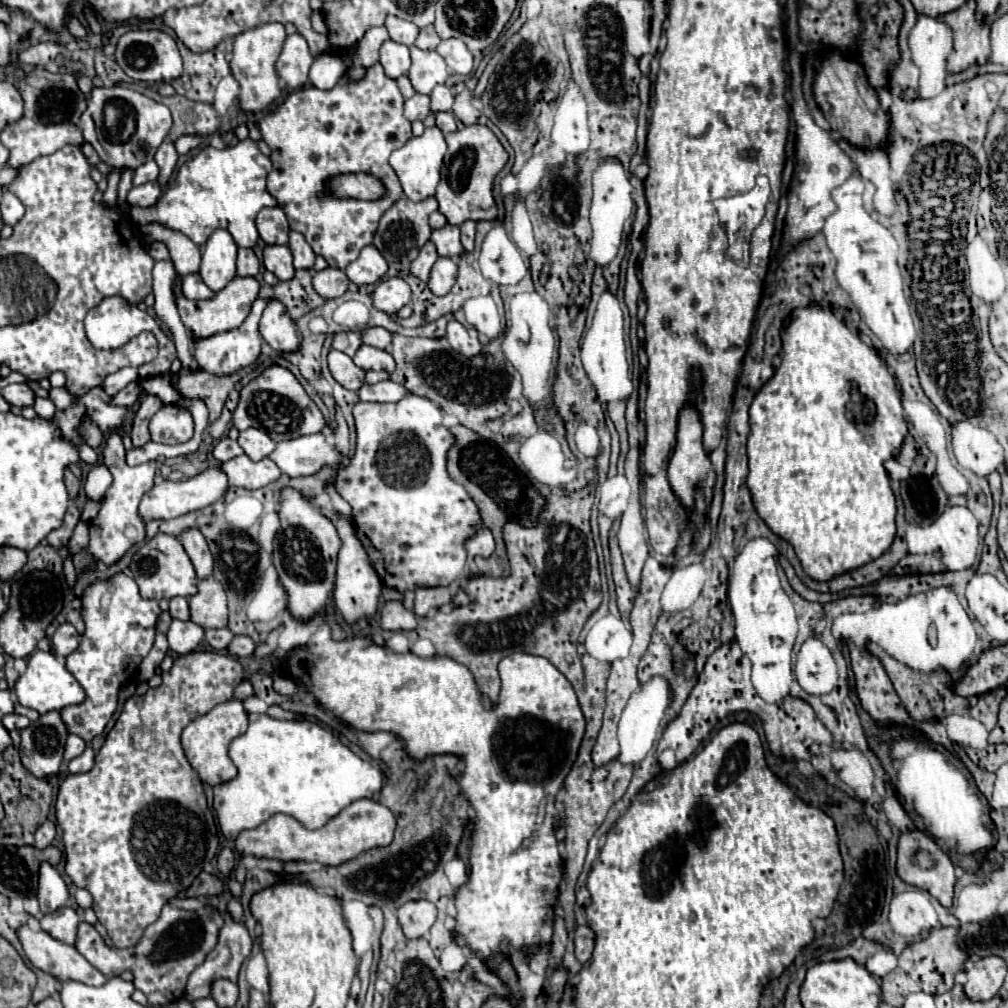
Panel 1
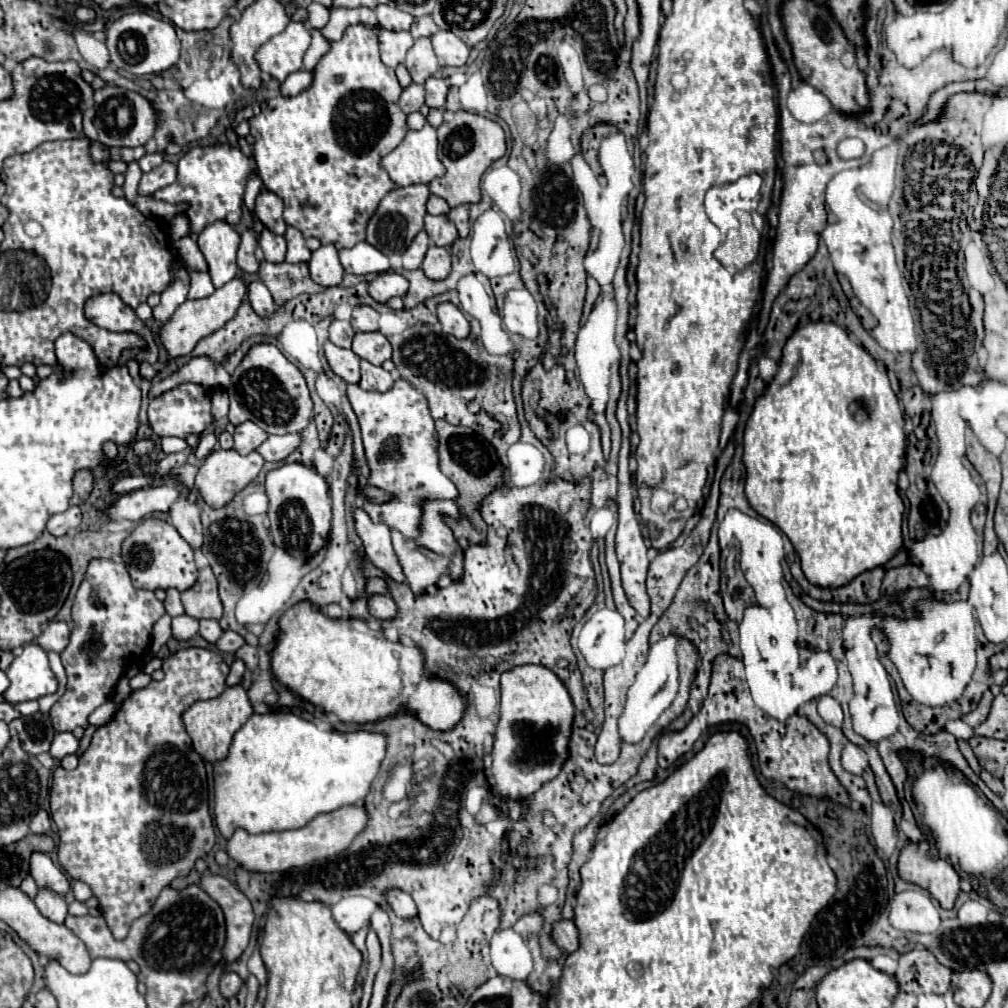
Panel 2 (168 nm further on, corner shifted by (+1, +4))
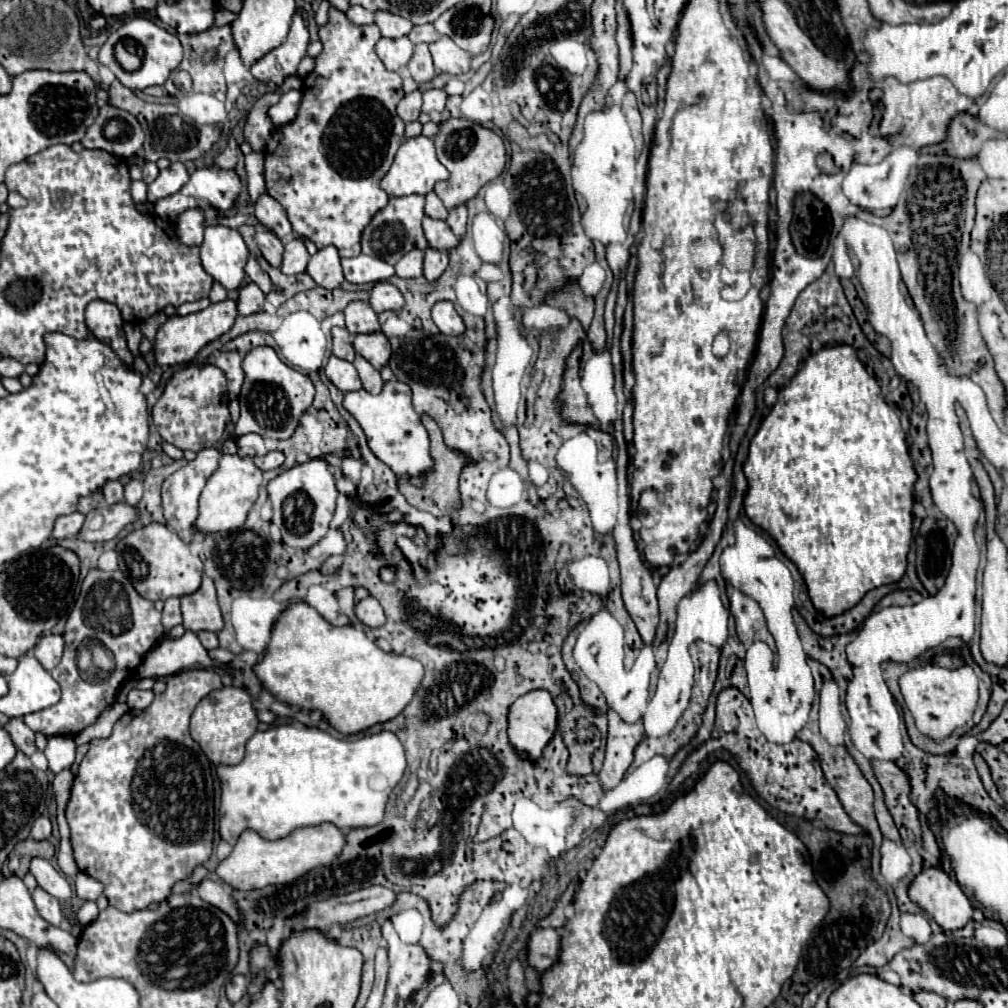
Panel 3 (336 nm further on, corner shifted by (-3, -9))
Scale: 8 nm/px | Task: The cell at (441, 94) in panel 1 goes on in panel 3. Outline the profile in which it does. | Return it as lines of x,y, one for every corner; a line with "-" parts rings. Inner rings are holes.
429,89
423,93
423,111
443,111
447,101
447,93
443,89

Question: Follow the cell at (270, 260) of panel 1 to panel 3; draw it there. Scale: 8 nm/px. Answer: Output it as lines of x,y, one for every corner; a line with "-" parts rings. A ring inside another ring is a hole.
269,229
257,231
255,233
255,243
257,243
261,255
273,267
279,267
281,265
281,259
283,259
283,243
281,243
281,239
273,231
269,231

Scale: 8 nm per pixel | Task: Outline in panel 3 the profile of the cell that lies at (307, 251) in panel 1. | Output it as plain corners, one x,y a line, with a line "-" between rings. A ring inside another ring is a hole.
291,239
285,243
285,253
283,253
283,263
281,263
281,271
285,275
299,275
305,273
307,269
307,261
309,261
309,253
305,249
305,245
299,239

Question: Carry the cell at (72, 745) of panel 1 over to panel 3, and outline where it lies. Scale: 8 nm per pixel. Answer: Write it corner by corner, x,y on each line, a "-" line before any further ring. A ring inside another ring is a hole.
49,737
43,753
49,761
49,769
53,773
59,773
63,769
69,769
75,761
75,743
71,737

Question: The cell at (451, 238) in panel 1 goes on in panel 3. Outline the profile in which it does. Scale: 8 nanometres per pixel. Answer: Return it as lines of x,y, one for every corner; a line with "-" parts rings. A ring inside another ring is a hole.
423,217
423,231
425,231
425,237
429,241
429,247
433,249
453,249
459,245
459,237
453,235
451,227
441,221
441,219
431,219
431,217

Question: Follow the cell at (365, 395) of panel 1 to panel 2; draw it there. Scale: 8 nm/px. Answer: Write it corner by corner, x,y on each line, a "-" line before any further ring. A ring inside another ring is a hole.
361,360
361,382
359,386
369,392
389,392
395,384
395,378
385,372
381,366
373,366
367,360

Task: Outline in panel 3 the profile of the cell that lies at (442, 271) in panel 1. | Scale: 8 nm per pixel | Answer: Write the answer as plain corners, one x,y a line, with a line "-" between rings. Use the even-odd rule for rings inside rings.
425,249
425,257
423,257
423,275
427,281
435,281
449,265
449,255
447,251
439,251
439,249

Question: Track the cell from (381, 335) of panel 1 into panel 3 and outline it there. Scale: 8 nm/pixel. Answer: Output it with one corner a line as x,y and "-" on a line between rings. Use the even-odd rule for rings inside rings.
351,301
343,313
349,333
373,333
381,329
377,313
365,301

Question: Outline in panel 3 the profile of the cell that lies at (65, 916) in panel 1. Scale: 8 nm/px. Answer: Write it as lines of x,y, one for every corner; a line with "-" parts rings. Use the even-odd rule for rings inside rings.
37,887
33,893
31,893
33,901
35,901
35,907
39,911
39,915
49,921
51,925
61,925
63,921
63,911
61,911
61,903
49,895
47,891
43,891
41,887

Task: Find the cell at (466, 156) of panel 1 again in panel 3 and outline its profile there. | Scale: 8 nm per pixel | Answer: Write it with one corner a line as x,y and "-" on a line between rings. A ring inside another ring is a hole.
447,119
439,125
439,133
433,137
437,159
449,169
451,177
447,181
439,181
435,185
437,197
443,201
447,209
461,205
477,195
477,191
497,179
501,171
505,169
505,145
499,135
495,135
491,129
485,129
473,121
467,119

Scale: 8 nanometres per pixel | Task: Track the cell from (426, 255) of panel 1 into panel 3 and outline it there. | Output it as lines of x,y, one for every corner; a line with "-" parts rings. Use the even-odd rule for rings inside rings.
413,249
405,253
397,263
395,263
395,275
403,279
413,279
423,275
423,251

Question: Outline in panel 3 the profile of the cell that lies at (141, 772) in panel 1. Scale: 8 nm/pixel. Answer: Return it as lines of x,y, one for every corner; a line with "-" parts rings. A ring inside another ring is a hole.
191,669
191,671
183,671
183,673
177,673
177,675
171,675
167,679
167,689
161,693
161,695
155,695
153,703
143,709
143,711
127,711
115,725
113,725
113,733
107,737
107,739
93,739
89,743
89,751
85,753
81,765
79,765
79,773
75,777
75,783
73,783
73,789
71,789
71,799
67,803
67,823
69,823
69,829
71,829
71,845
73,845
73,853
75,853
75,861
77,861
77,867
99,879
103,885
105,885
105,895
109,899
109,905
115,905
117,909
125,911
125,913
131,913
131,911
137,911
137,909
147,909
149,905
153,903
161,903
169,893
171,893
171,887
181,881
181,879
187,879
191,875
191,871
197,867
197,865
203,865
209,855
211,855
211,849
213,849
213,777
211,777
211,763
209,759
205,757
205,753
201,751
199,743
193,741
189,737
189,717
195,709
195,705
207,695
211,693
213,689
219,689
223,687
219,675
215,671
207,671
207,669

